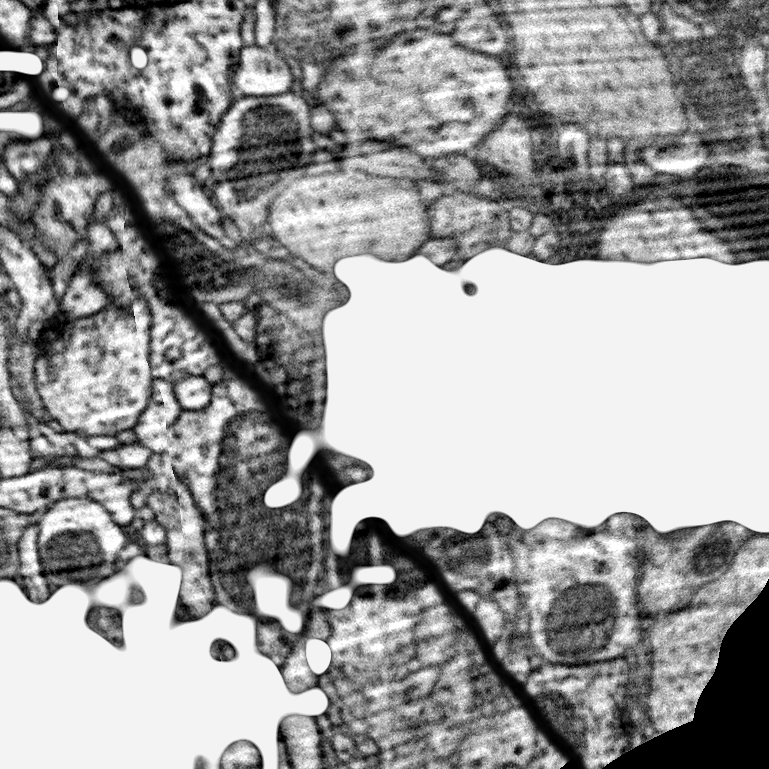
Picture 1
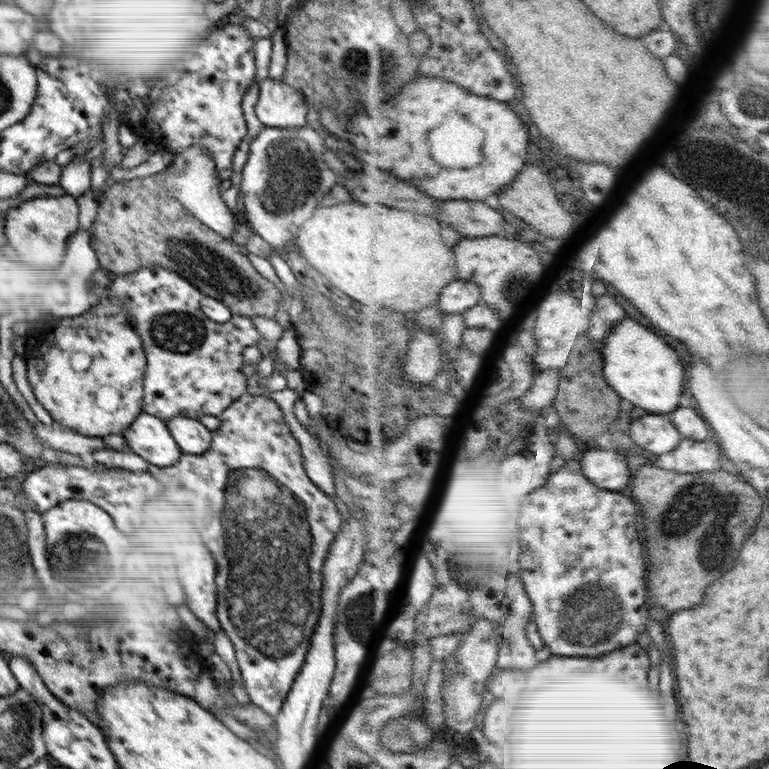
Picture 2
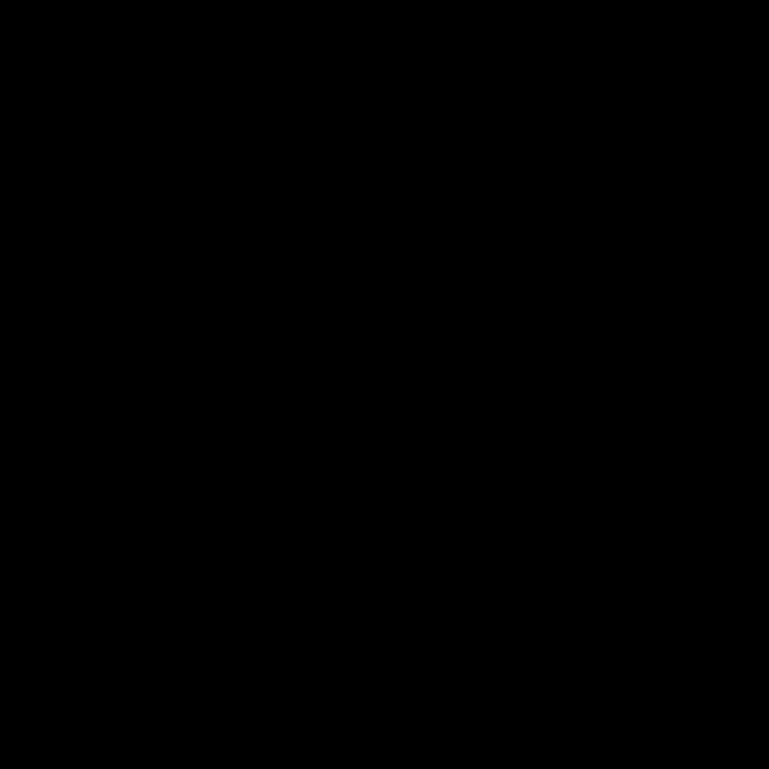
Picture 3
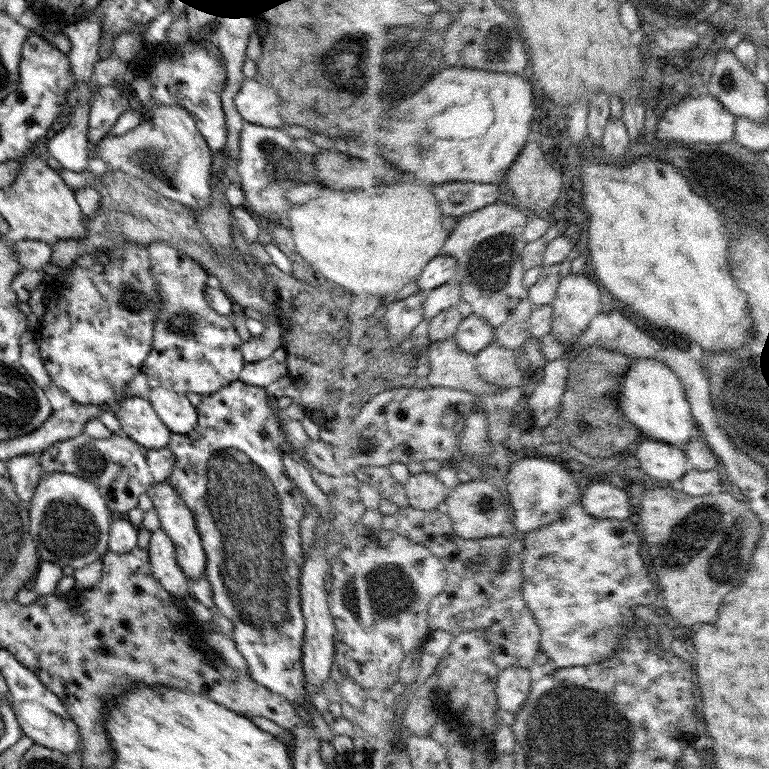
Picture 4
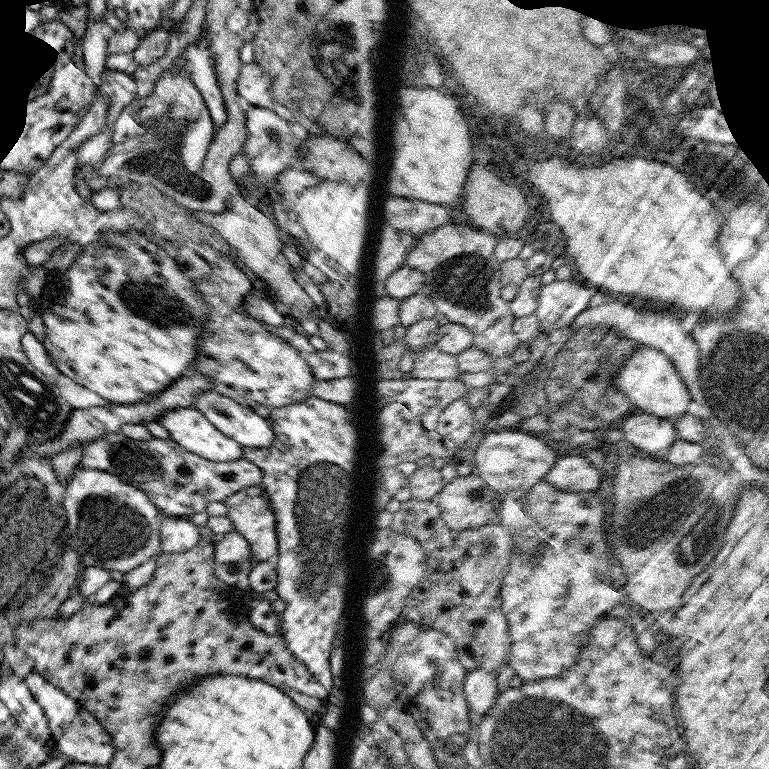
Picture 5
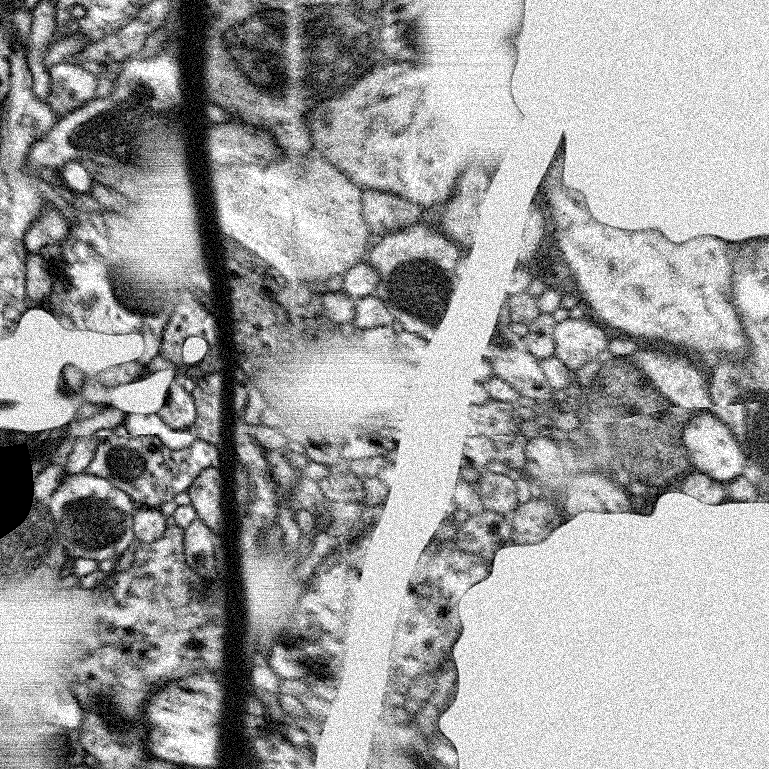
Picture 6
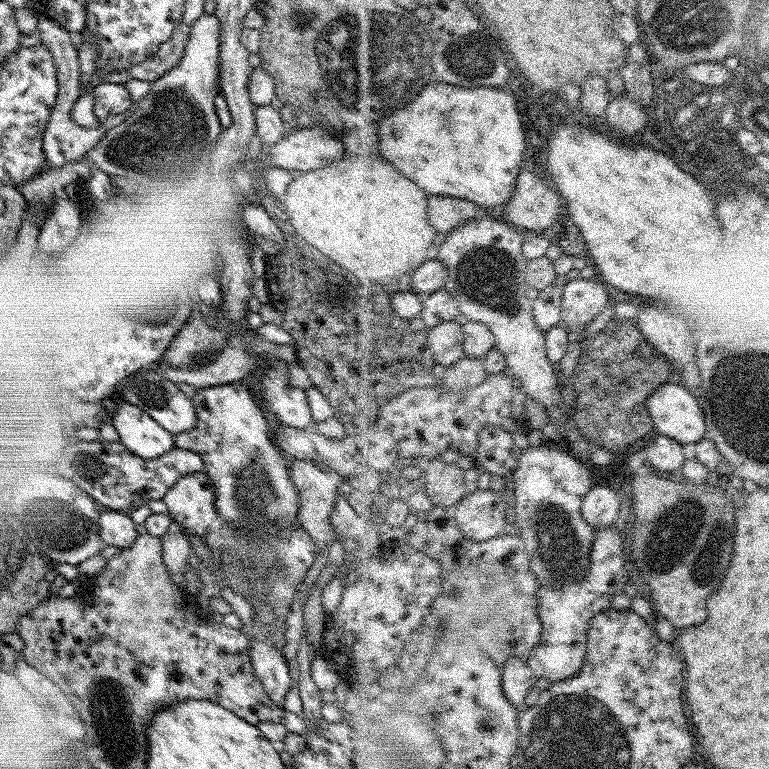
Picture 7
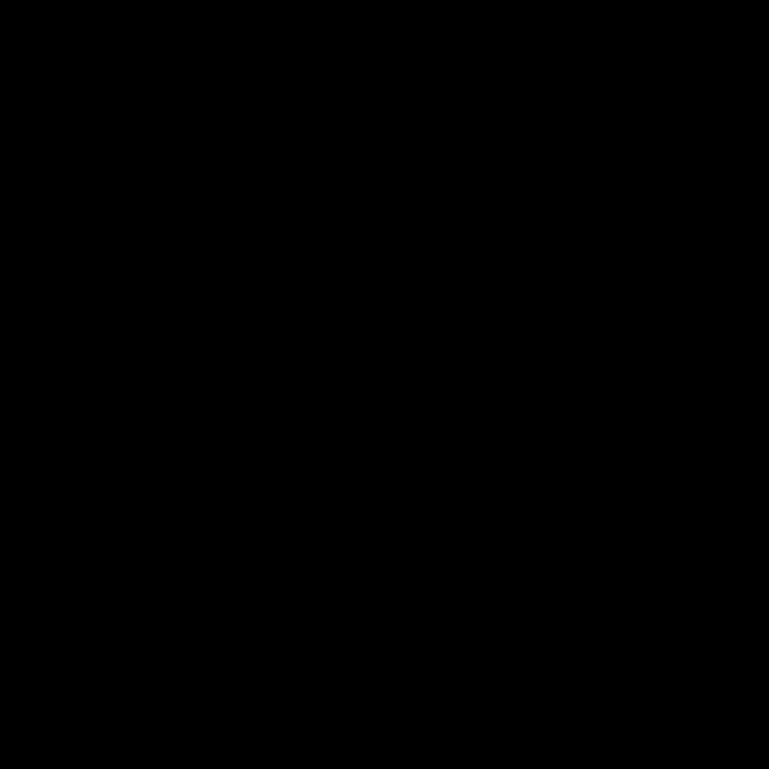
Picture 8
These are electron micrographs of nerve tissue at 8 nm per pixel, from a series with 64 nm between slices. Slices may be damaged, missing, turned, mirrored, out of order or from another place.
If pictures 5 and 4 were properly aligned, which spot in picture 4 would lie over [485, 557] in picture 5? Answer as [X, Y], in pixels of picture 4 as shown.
[503, 565]

